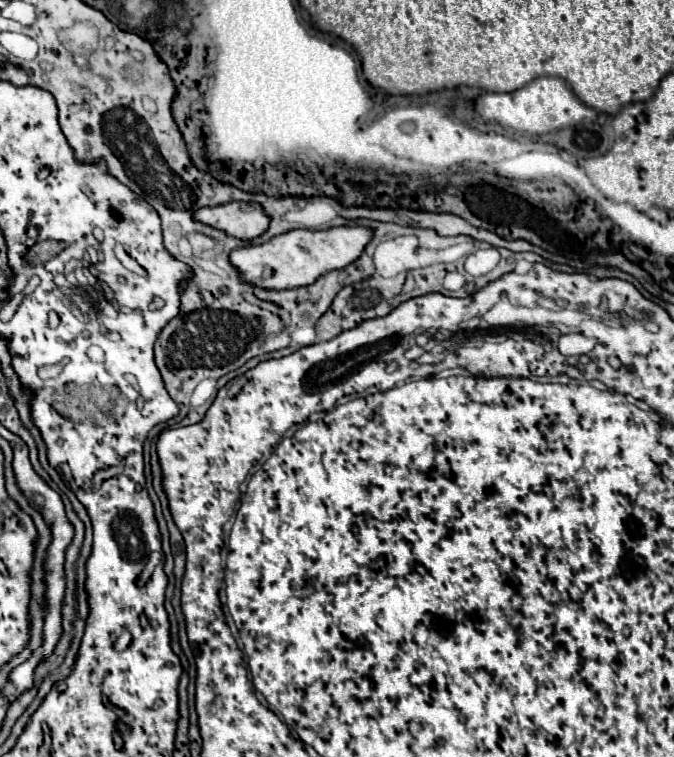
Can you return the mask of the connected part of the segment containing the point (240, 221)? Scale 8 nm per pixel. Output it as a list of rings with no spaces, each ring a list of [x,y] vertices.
[[[232,201],[230,205],[220,207],[204,207],[194,211],[194,221],[210,225],[214,229],[224,231],[230,237],[250,241],[258,235],[262,235],[270,223],[266,213],[262,213],[262,207],[256,203],[238,203]]]

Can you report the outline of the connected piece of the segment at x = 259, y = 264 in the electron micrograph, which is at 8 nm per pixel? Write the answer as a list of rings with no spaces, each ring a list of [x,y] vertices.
[[[332,227],[326,231],[294,229],[284,235],[276,235],[262,245],[240,247],[230,253],[230,265],[238,271],[244,283],[262,289],[294,289],[314,283],[328,271],[342,269],[356,261],[368,241],[372,239],[372,229],[366,227]]]

